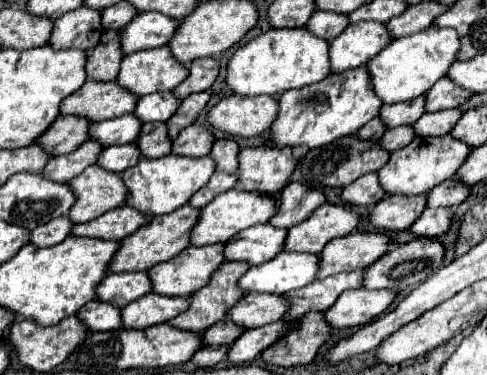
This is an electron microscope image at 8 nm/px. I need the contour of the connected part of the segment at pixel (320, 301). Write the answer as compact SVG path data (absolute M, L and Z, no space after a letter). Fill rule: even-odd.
M350 271L350 273L330 275L298 291L286 293L284 299L290 301L290 309L284 315L284 319L296 319L306 311L326 311L326 307L332 307L342 291L358 289L360 283L362 283L362 271Z

